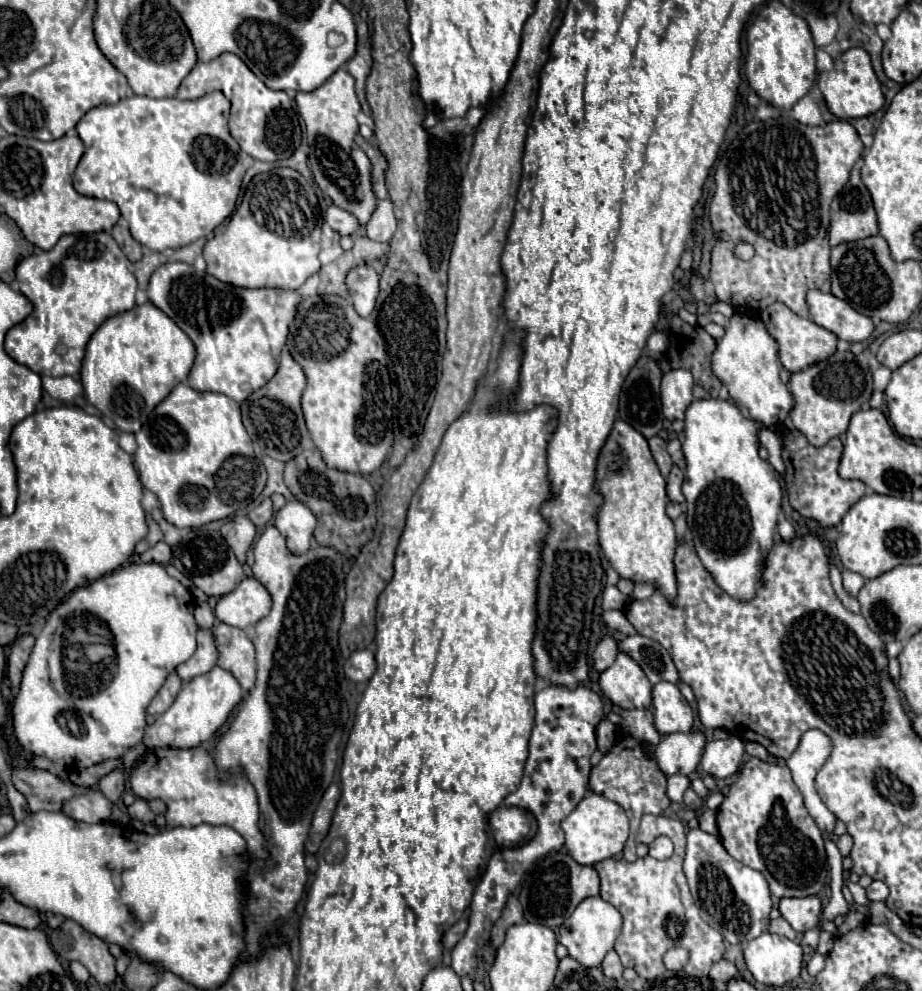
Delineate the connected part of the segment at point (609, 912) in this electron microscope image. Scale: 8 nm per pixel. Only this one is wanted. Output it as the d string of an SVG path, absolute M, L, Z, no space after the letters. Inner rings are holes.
M600 896L586 898L578 904L578 908L572 912L570 918L564 920L564 924L558 930L558 940L568 948L568 954L578 960L582 966L600 966L606 952L614 948L614 940L620 934L622 928L622 916L620 912Z

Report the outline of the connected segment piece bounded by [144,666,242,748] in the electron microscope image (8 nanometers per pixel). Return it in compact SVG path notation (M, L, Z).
M214 666L210 672L192 678L184 684L182 692L176 696L174 704L156 718L152 726L144 732L146 748L194 748L212 738L220 726L228 720L234 706L242 700L242 688L230 672Z

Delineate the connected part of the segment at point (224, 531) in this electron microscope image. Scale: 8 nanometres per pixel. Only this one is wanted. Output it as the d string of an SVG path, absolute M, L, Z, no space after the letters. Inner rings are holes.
M234 516L222 524L220 534L230 544L230 548L234 548L238 562L246 564L246 552L256 536L256 526L246 516Z

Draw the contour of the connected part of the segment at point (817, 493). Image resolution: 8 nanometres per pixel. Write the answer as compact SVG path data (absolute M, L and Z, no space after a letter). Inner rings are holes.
M786 428L782 434L782 458L786 462L786 486L790 506L800 512L800 516L818 522L822 528L834 528L842 522L844 514L856 504L866 486L858 480L844 480L838 476L838 462L842 456L840 438L832 438L826 446L812 446L796 428Z

